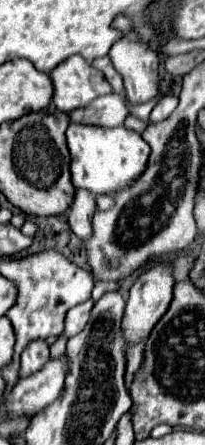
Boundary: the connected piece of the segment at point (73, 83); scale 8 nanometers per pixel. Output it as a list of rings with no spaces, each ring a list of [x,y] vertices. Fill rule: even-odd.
[[[70,57],[70,61],[58,65],[58,69],[54,69],[52,73],[52,83],[52,103],[64,113],[86,107],[96,97],[112,93],[106,77],[82,57]]]

